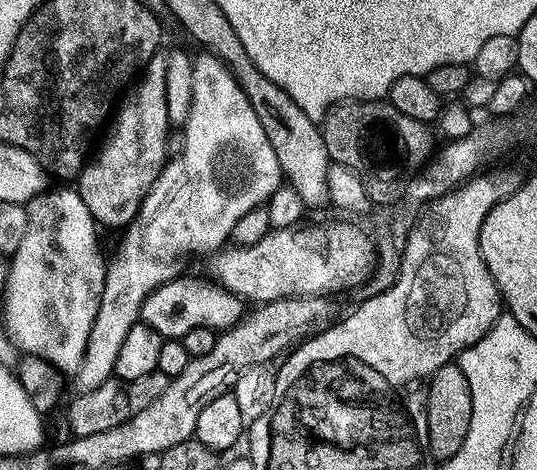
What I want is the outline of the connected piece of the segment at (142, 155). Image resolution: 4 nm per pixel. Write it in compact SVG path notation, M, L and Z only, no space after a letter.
M164 52L156 53L148 61L138 81L123 95L111 119L110 129L107 131L108 139L104 143L103 141L99 143L94 157L80 173L78 179L80 195L86 208L101 227L124 228L128 223L135 222L136 214L140 211L140 205L144 203L145 196L150 192L169 161L167 67L168 54Z

